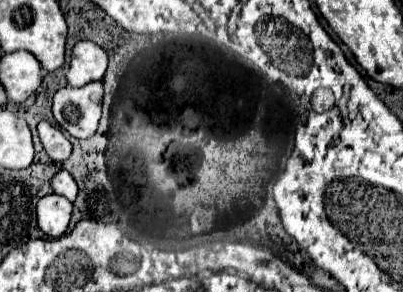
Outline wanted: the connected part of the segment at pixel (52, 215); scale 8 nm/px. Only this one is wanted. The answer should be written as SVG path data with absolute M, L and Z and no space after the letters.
M52 193L38 201L36 213L38 213L38 227L48 237L56 239L56 237L64 235L68 229L68 223L72 217L72 203L66 201L66 197Z

